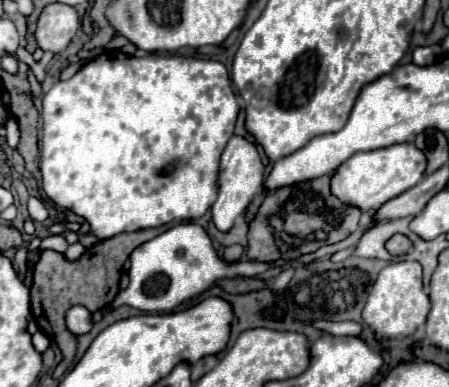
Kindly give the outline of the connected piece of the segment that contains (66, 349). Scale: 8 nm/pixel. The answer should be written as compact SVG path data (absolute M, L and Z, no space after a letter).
M138 230L128 234L118 234L114 238L102 240L96 246L88 248L82 258L76 262L66 260L62 254L46 250L40 254L34 266L34 282L30 288L32 294L32 316L38 322L40 330L50 336L50 340L60 348L62 362L58 366L70 366L74 362L74 334L66 328L66 312L72 306L86 306L90 312L96 312L108 306L118 294L118 278L124 262L136 246L150 240L154 230Z

